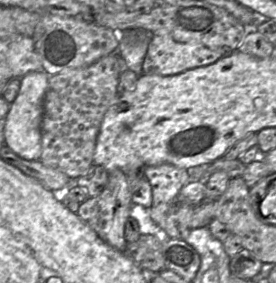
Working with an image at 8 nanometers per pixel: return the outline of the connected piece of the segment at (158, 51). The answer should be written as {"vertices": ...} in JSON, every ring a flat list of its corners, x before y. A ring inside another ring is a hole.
{"vertices":[[154,34,143,61,142,72,162,76,175,75,192,68,210,65,225,55,227,54,211,50,199,43,179,42,168,34]]}

